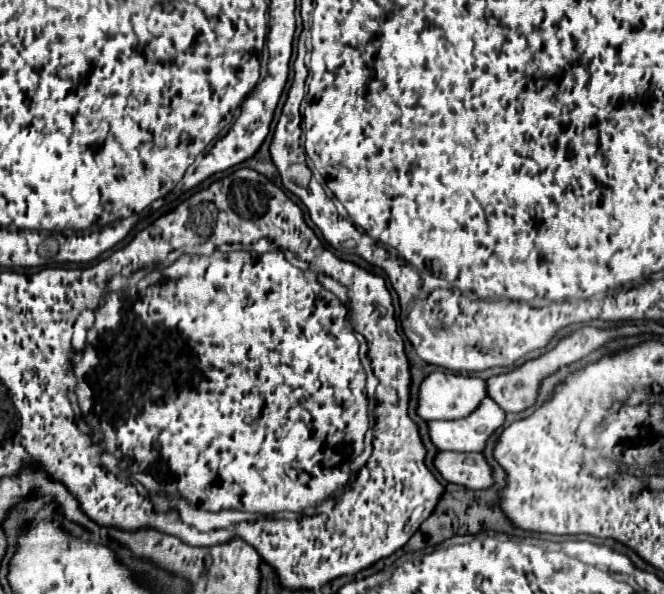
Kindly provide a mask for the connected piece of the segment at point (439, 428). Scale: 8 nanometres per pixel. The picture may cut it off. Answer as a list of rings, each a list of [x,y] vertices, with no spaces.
[[[486,396],[466,418],[428,422],[428,436],[438,450],[482,452],[488,436],[502,424],[502,408]]]

